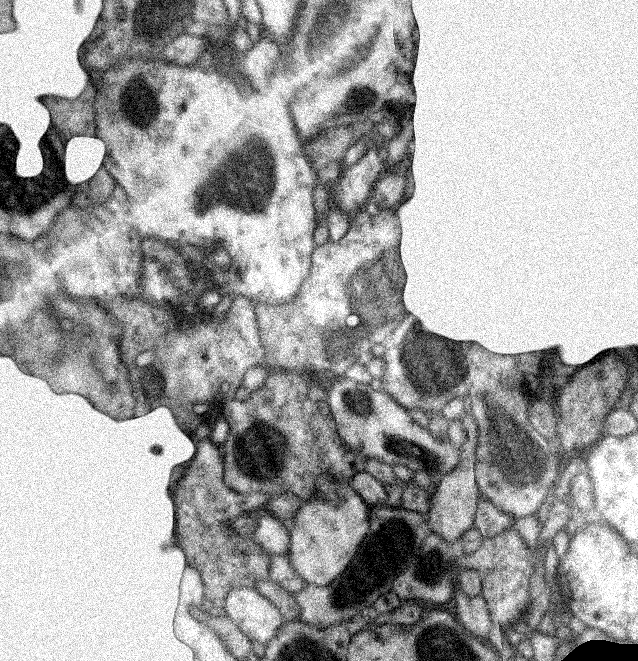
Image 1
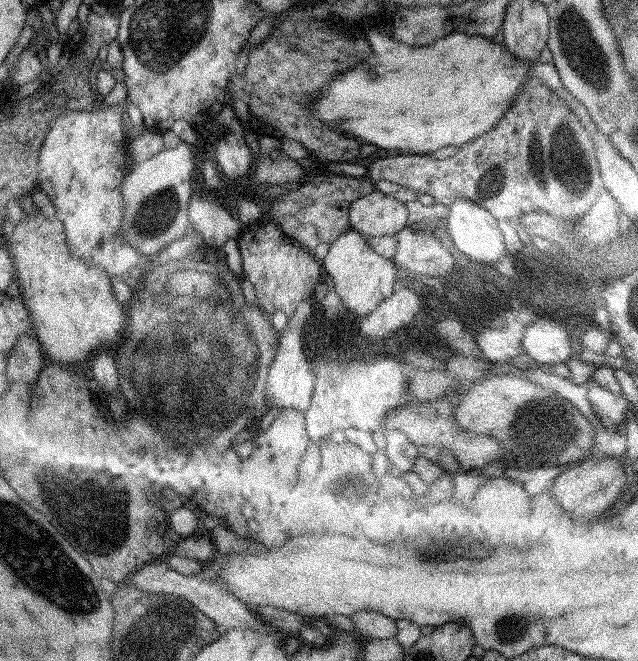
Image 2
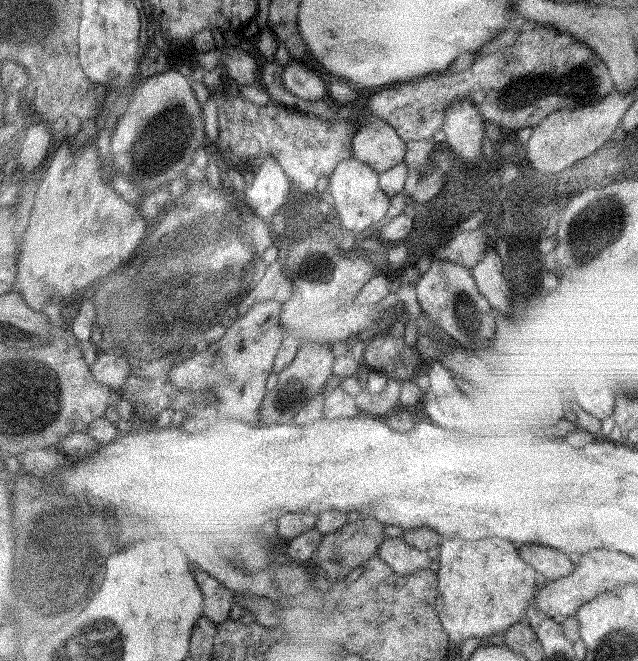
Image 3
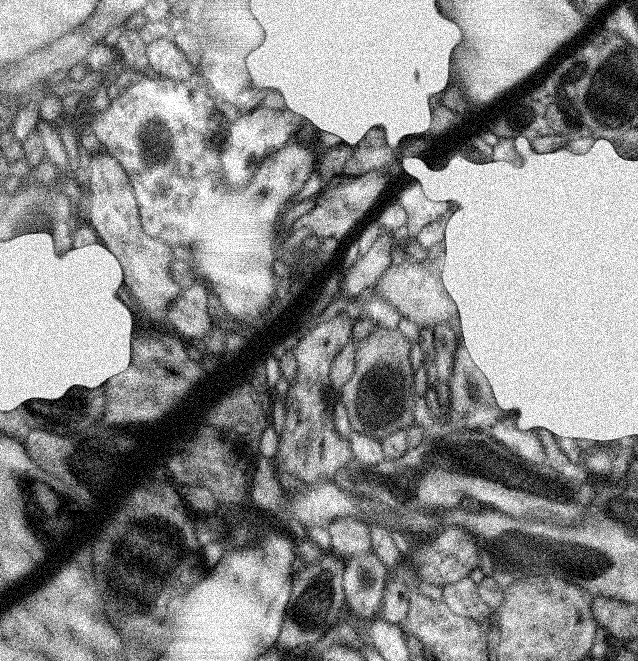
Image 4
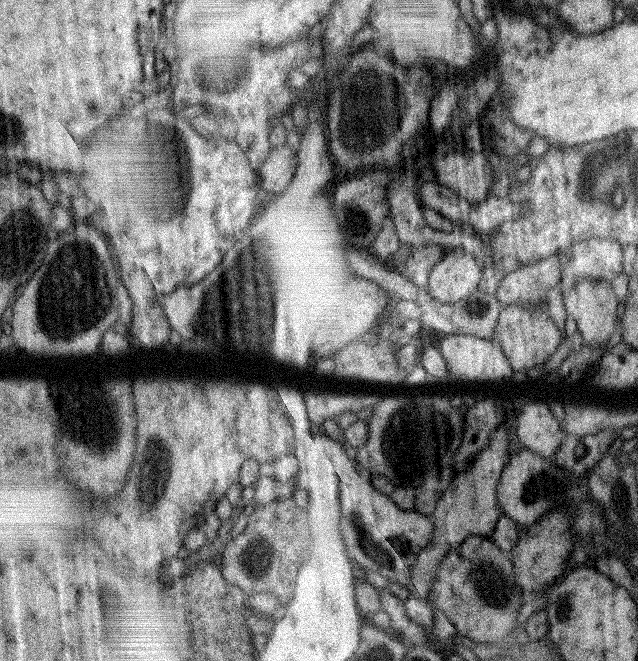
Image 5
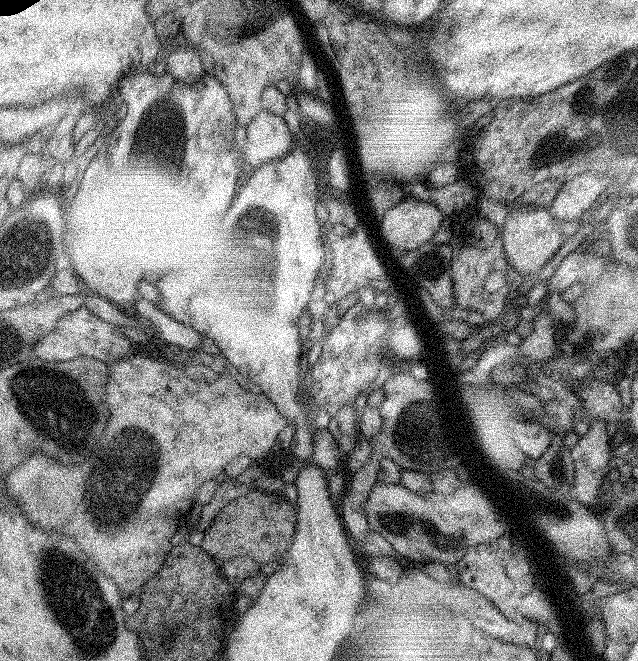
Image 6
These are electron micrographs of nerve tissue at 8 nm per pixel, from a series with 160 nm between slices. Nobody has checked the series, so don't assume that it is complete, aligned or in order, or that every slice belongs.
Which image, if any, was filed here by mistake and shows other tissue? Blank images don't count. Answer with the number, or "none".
none

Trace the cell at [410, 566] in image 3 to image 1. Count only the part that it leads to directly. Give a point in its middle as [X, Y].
[503, 374]

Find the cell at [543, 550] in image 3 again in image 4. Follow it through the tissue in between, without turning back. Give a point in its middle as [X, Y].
[623, 621]

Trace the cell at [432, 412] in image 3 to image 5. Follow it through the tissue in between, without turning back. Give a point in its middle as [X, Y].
[535, 424]

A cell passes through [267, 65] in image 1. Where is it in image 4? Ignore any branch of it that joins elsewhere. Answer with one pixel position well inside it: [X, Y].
[255, 136]

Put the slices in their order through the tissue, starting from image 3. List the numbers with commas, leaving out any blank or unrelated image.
3, 2, 4, 6, 5, 1

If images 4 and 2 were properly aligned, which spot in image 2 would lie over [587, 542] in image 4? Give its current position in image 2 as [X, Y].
[593, 598]

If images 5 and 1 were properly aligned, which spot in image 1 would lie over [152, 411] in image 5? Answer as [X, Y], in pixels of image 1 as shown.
[138, 343]

